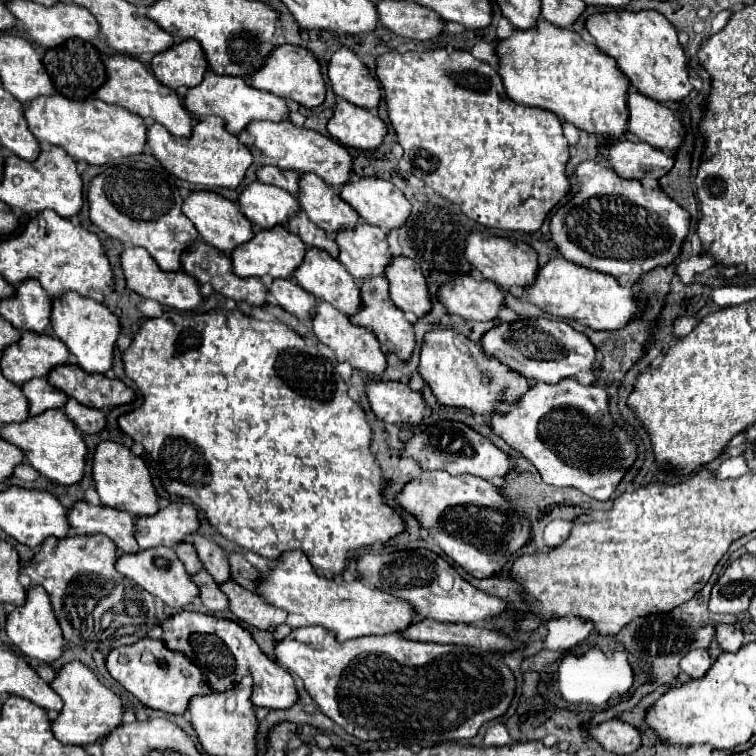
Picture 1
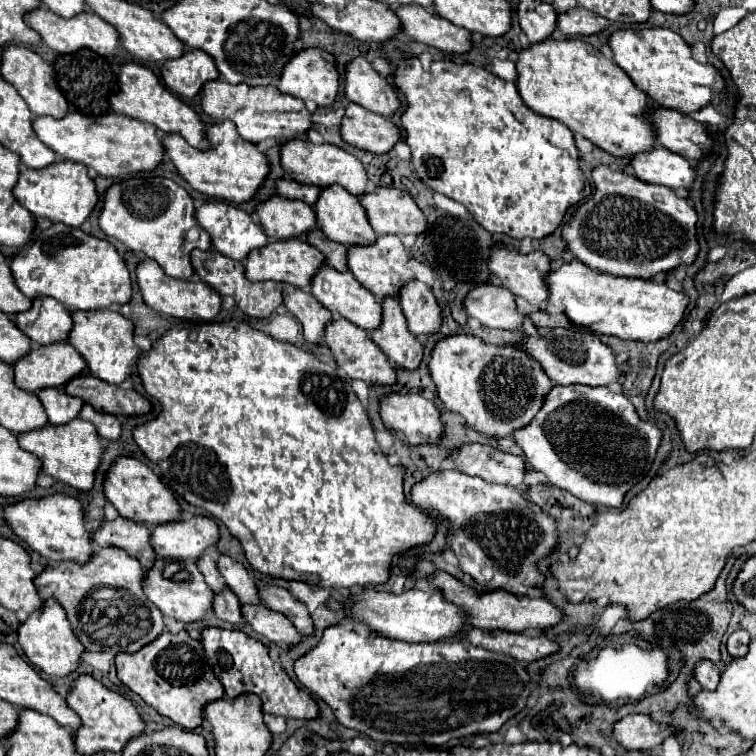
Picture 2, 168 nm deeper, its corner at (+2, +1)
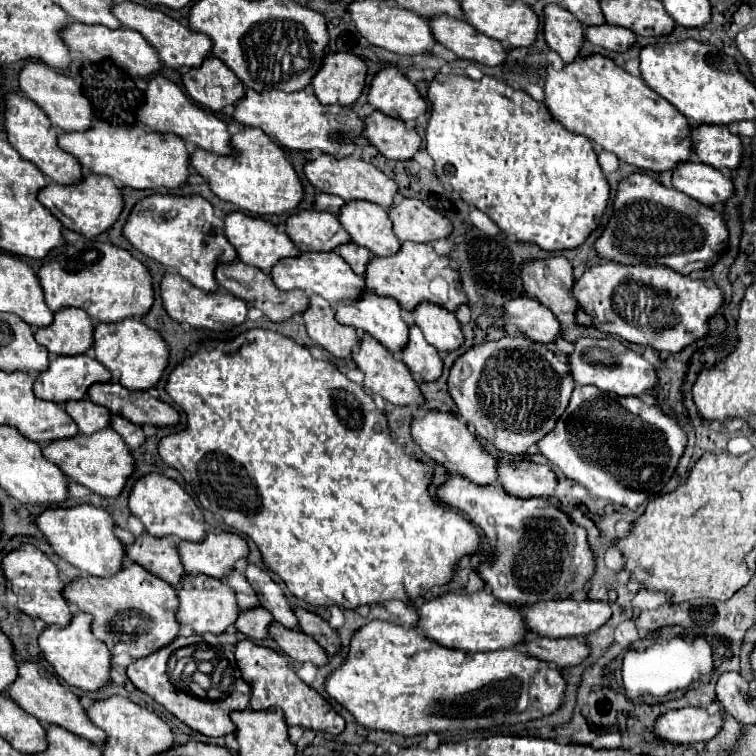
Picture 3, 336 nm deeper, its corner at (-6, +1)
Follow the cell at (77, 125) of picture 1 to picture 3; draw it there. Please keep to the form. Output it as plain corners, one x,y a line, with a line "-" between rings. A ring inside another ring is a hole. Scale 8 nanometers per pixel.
96,120
92,130
80,130
76,134
58,136
58,146
78,158
82,170
110,176
120,180
120,184
138,190
172,190
186,182
190,174
188,166
188,146
176,134
156,134
154,130
144,130
142,126
110,126
108,122

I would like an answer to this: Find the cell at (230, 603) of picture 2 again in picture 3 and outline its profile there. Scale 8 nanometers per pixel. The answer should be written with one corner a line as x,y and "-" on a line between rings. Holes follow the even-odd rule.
256,606
256,610
242,610
240,612
240,618
236,618
236,628
246,634
248,638
252,640
258,640
258,638
266,638
268,636
268,624
272,622
272,614
262,608
262,606

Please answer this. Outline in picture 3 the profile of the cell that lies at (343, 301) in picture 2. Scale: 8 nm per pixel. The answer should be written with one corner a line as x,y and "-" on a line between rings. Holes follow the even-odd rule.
370,290
364,298
356,298
356,302
340,302
336,306
336,320
368,332
390,352
400,352
408,342
408,326
400,316
400,304

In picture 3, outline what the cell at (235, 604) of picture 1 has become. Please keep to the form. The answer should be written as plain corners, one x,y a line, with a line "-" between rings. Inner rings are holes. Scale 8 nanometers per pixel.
272,622
270,624
270,638
276,640
276,644
296,662
312,662
316,666
326,664
328,656
326,652
320,648
320,644
304,634
302,630
288,630
286,626
282,626
280,622

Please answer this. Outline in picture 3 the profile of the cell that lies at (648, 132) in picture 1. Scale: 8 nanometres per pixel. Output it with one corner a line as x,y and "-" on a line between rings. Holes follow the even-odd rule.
692,126
692,152
696,160
714,168
736,168
742,156
740,138
724,126

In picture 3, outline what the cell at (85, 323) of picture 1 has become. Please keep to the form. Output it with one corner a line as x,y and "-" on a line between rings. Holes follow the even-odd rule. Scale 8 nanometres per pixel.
124,318
112,324
98,322
94,326
92,350
94,350
94,358
102,362
114,374
114,378
128,390
148,390
160,380
162,370
168,364
166,342
160,338
156,330
148,328
136,318

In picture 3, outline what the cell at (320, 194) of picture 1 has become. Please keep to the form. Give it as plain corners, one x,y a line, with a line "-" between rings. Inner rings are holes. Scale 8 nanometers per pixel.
346,202
338,214
338,220
350,234
352,242
368,248
374,256
390,256
400,250
400,242
392,232
386,210
372,202

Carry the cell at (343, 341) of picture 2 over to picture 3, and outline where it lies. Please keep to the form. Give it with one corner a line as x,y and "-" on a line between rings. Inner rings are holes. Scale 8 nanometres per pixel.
362,334
358,340
358,350
352,352
352,360
356,362
356,366
364,372
364,386
370,392
378,392
384,400
396,404
396,406
408,406
408,404
422,404
422,394
420,388
416,384
416,380
412,378
408,366
394,356
388,348
380,346
380,342
376,342
376,338
372,338
370,334

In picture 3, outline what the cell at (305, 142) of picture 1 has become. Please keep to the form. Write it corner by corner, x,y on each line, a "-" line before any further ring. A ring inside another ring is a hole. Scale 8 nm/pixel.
322,154
316,160
306,160
304,164
304,176
308,182
326,194
336,194
344,198
346,202
352,198
362,198
368,202
374,202
382,208
390,208
394,204
394,194
398,192
398,186
392,178
388,178
384,172
380,172
374,164
364,162
360,158
334,158
332,154

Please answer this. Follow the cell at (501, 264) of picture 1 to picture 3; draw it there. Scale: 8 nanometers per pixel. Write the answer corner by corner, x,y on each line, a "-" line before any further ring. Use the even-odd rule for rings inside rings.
564,256
524,262
524,266
520,266
520,278
526,296
550,308
554,316
574,312
578,308
572,296
572,266

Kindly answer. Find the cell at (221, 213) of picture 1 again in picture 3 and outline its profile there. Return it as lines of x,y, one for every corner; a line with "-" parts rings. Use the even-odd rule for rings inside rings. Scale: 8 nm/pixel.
230,212
224,218
224,234
230,240
230,244
236,248
238,260
248,264
248,266
256,266
260,270
270,270
280,258
288,258
288,256
298,256
300,252
296,250
296,246
292,244
292,240
270,220
264,220
260,216
248,216
242,212

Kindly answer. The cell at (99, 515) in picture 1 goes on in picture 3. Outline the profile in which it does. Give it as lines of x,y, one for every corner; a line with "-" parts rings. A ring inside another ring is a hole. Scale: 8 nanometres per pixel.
146,532
136,536
132,544
126,544
126,556
138,562
148,572
176,586
184,574
184,566
176,552
178,538
152,538

